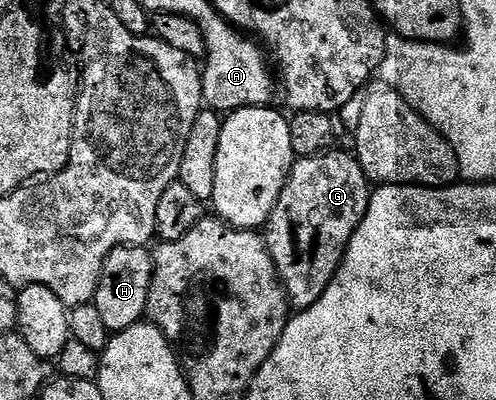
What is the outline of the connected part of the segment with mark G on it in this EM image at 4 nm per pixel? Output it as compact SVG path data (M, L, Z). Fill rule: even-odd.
M331 150L323 156L303 156L295 159L290 177L286 180L284 190L264 225L266 245L272 254L282 287L286 289L286 298L294 310L305 310L314 305L328 290L332 278L342 265L344 254L352 242L352 234L360 226L364 214L370 205L372 191L371 181L366 179L357 156L349 151Z

